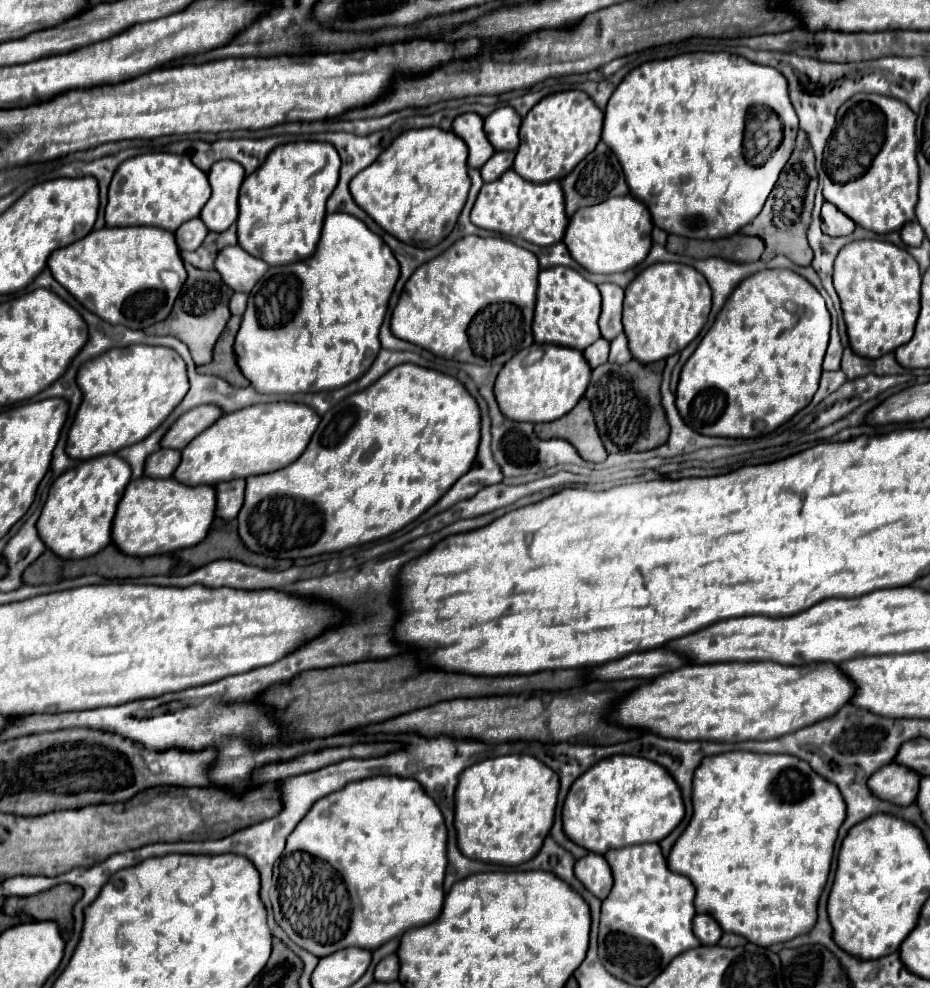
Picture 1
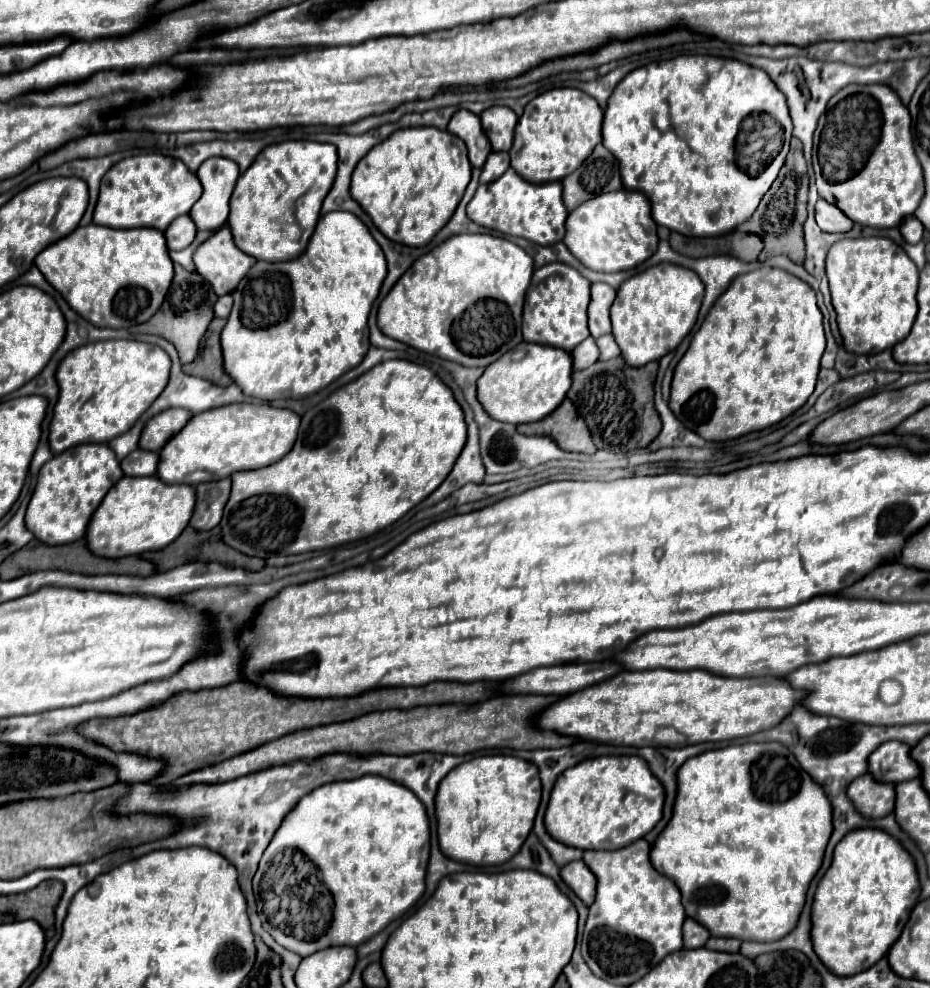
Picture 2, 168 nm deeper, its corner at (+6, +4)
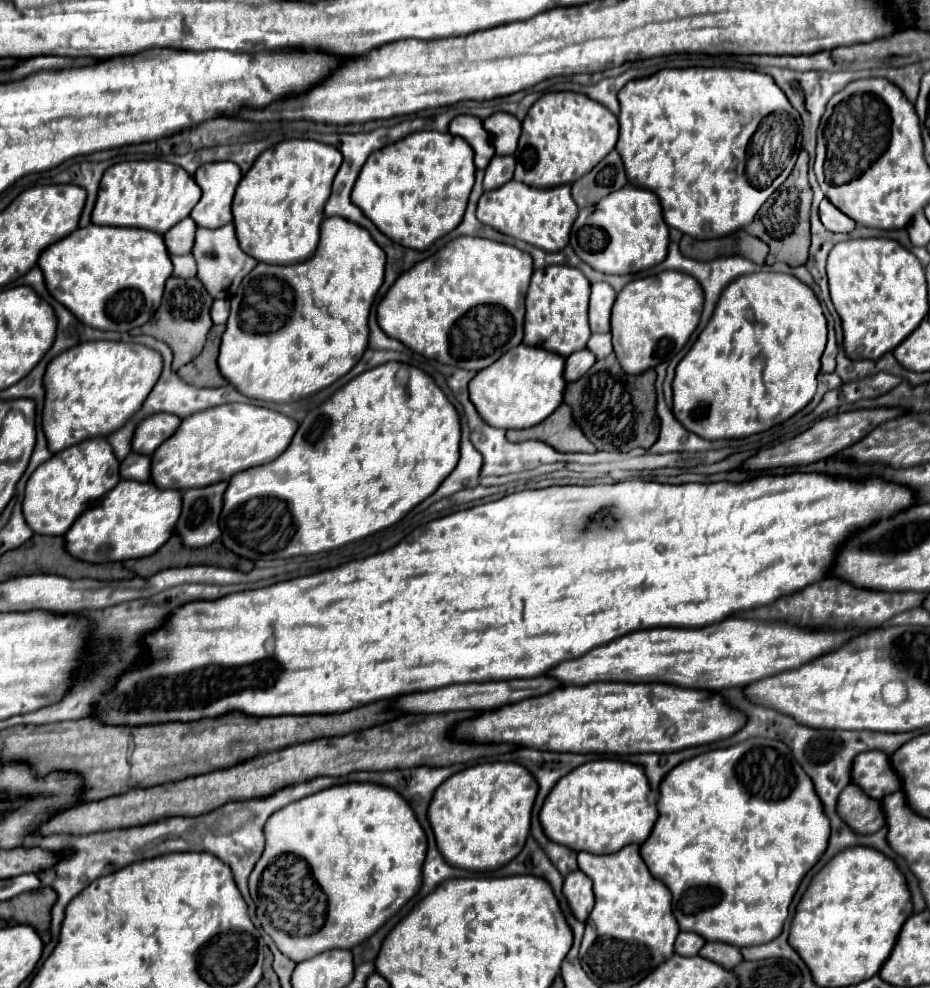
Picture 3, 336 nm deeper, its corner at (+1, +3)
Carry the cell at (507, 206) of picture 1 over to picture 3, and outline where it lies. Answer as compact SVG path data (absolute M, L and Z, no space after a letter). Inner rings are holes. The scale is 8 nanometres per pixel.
M508 181L500 189L486 191L478 201L476 217L480 223L522 239L542 251L562 251L568 245L570 229L578 217L578 205L570 195L570 185L560 185L552 189L536 189L518 181Z

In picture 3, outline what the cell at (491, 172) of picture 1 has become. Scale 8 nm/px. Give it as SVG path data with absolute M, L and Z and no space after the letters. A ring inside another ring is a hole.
M494 155L494 161L490 161L490 165L486 167L484 191L492 191L492 189L498 189L504 183L508 183L514 173L514 163L516 163L516 159L512 155L510 157Z

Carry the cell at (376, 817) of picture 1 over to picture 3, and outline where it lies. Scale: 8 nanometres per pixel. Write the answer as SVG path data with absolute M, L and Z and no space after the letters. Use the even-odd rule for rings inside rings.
M346 783L346 785L336 785L330 789L324 789L320 793L314 793L310 797L304 797L296 803L290 803L288 807L276 811L264 825L264 837L266 837L266 849L262 857L258 859L256 867L250 873L248 887L250 887L250 897L256 903L256 917L260 919L264 931L272 937L276 947L286 953L292 961L300 963L306 961L318 953L330 951L330 949L352 949L360 943L364 943L370 935L374 935L392 915L400 911L400 907L416 895L420 889L420 877L422 877L422 863L426 857L426 835L420 827L420 823L414 817L414 811L410 809L408 801L402 799L398 793L394 793L388 787L376 785L376 783Z

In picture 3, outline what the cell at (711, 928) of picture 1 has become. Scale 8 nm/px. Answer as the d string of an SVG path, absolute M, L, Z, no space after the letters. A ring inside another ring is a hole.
M682 931L682 933L678 935L678 939L676 939L674 953L682 955L682 957L694 957L694 955L698 955L698 951L702 949L702 945L704 945L704 943L706 943L706 941L704 941L700 935Z

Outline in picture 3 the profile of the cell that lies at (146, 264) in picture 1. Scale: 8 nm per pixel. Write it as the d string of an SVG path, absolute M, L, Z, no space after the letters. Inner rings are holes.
M88 225L84 229L76 229L70 237L50 245L50 249L42 251L38 257L38 267L44 275L48 293L62 303L80 323L100 329L100 331L130 331L150 321L154 311L160 305L164 283L172 275L172 263L164 245L162 235L146 229L132 227L98 227Z

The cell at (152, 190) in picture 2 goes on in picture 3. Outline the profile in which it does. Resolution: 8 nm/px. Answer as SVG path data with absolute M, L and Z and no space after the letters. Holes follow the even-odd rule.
M124 161L104 171L98 187L98 199L92 211L94 225L140 227L164 235L172 225L186 219L200 201L200 187L178 165L166 161Z

